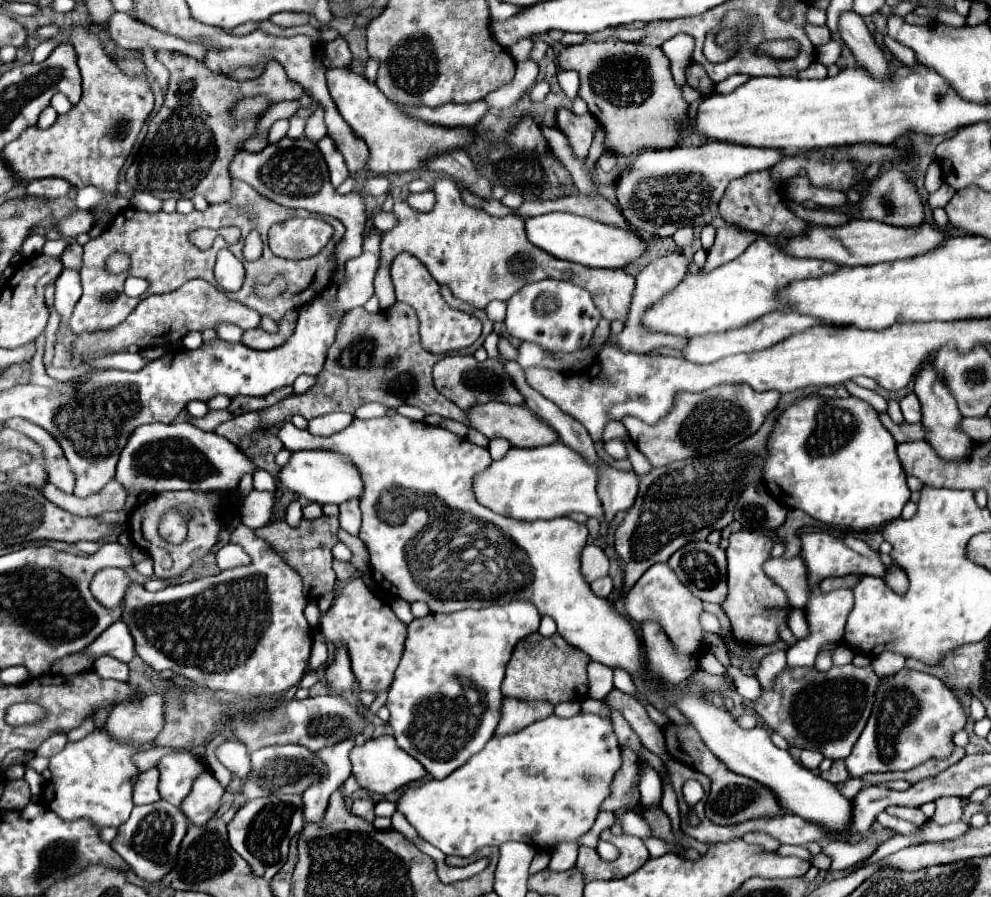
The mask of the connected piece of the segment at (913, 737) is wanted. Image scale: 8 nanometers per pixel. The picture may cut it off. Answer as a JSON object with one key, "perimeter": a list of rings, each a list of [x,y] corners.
{"perimeter":[[[904,668],[880,678],[874,708],[864,732],[860,734],[846,768],[854,778],[868,772],[912,770],[926,760],[944,760],[954,752],[952,736],[966,726],[966,710],[958,696],[936,676]]]}

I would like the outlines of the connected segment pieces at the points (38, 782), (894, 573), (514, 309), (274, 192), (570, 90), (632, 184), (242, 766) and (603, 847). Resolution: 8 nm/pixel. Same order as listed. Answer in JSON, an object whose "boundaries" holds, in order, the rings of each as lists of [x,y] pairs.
{"boundaries":[[[[24,764],[24,770],[26,770],[24,780],[30,784],[32,794],[40,794],[40,792],[42,792],[42,786],[44,786],[44,778],[42,778],[38,772],[34,772],[28,764]]],[[[888,568],[888,574],[886,574],[886,584],[896,592],[896,594],[904,594],[908,590],[908,576],[904,570],[900,568]]],[[[540,280],[526,284],[508,300],[504,324],[508,334],[518,340],[530,340],[548,350],[574,352],[576,348],[590,344],[590,338],[600,318],[602,316],[594,306],[588,290],[574,286],[570,282]]],[[[282,138],[276,144],[266,146],[260,152],[238,152],[230,162],[230,178],[242,180],[250,184],[260,196],[266,196],[268,200],[284,206],[284,208],[302,208],[316,214],[326,214],[336,220],[340,220],[346,226],[344,238],[336,246],[336,256],[340,266],[362,252],[362,230],[366,224],[364,214],[364,202],[360,192],[350,192],[346,196],[336,194],[336,190],[330,184],[326,162],[322,160],[322,152],[318,146],[306,138],[290,140]]],[[[562,70],[562,72],[558,72],[558,82],[560,82],[560,88],[564,90],[564,94],[568,98],[574,100],[578,96],[578,84],[580,84],[578,72],[574,72],[574,70]]],[[[726,142],[676,146],[670,150],[642,150],[618,178],[618,206],[628,224],[636,230],[644,230],[650,236],[670,238],[680,226],[708,226],[718,214],[718,202],[730,180],[748,172],[772,168],[778,160],[782,160],[780,152]]],[[[226,740],[214,748],[214,756],[218,762],[222,762],[232,774],[246,778],[250,772],[250,756],[238,740]]],[[[600,842],[598,848],[596,848],[596,852],[598,852],[598,856],[600,856],[602,860],[615,860],[619,855],[619,850],[616,846],[606,844],[606,842]]]]}

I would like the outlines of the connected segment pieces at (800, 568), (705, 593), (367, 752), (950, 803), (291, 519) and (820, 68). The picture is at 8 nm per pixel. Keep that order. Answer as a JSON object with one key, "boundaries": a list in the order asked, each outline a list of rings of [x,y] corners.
{"boundaries":[[[[802,556],[794,558],[772,558],[764,564],[764,572],[786,590],[788,600],[794,608],[804,608],[810,594],[812,584],[808,582],[808,570]]],[[[690,542],[670,556],[668,566],[700,600],[722,604],[726,598],[726,552],[720,546]]],[[[392,736],[372,738],[372,740],[366,740],[362,746],[354,746],[350,750],[350,760],[352,760],[352,776],[358,780],[360,788],[364,788],[370,794],[374,792],[390,794],[426,776],[426,770],[422,768],[422,764],[418,764],[418,760],[414,760],[408,752],[402,752],[402,748],[398,748]]],[[[946,796],[946,798],[938,798],[936,800],[936,814],[932,816],[932,820],[936,824],[950,824],[950,822],[958,822],[962,818],[964,812],[964,804],[960,798],[956,796]]],[[[297,498],[290,503],[285,514],[285,521],[288,525],[291,527],[297,527],[299,525],[303,518],[302,508],[303,506]]],[[[814,62],[810,68],[806,68],[806,70],[802,70],[800,74],[798,74],[798,78],[814,78],[814,80],[820,80],[820,78],[826,78],[826,66],[824,64],[820,64],[820,62]]]]}

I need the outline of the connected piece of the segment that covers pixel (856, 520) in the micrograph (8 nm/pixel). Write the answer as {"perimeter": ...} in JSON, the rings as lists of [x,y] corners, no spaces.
{"perimeter":[[[800,396],[778,418],[768,442],[768,456],[762,466],[762,482],[768,492],[786,508],[798,508],[808,516],[824,522],[838,524],[850,532],[900,518],[904,504],[910,500],[906,474],[896,456],[896,442],[892,434],[880,424],[878,412],[858,398],[824,398]]]}

